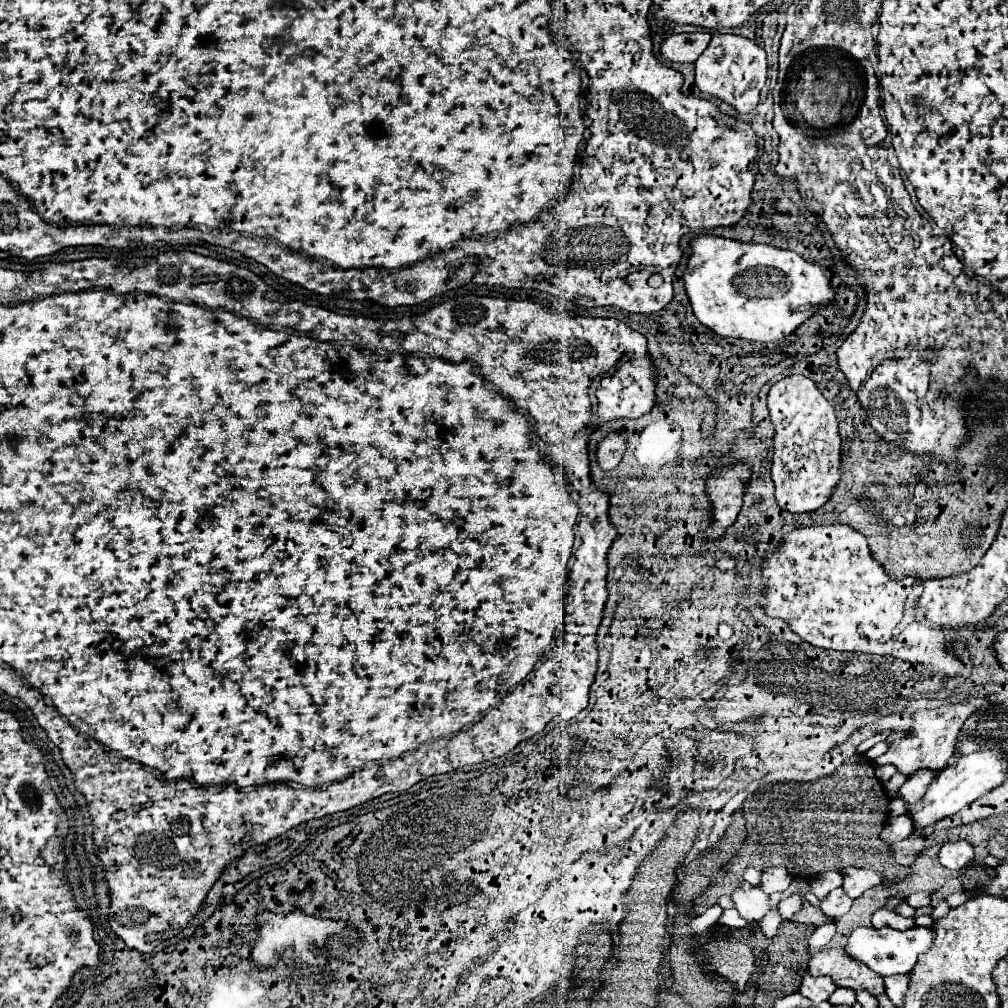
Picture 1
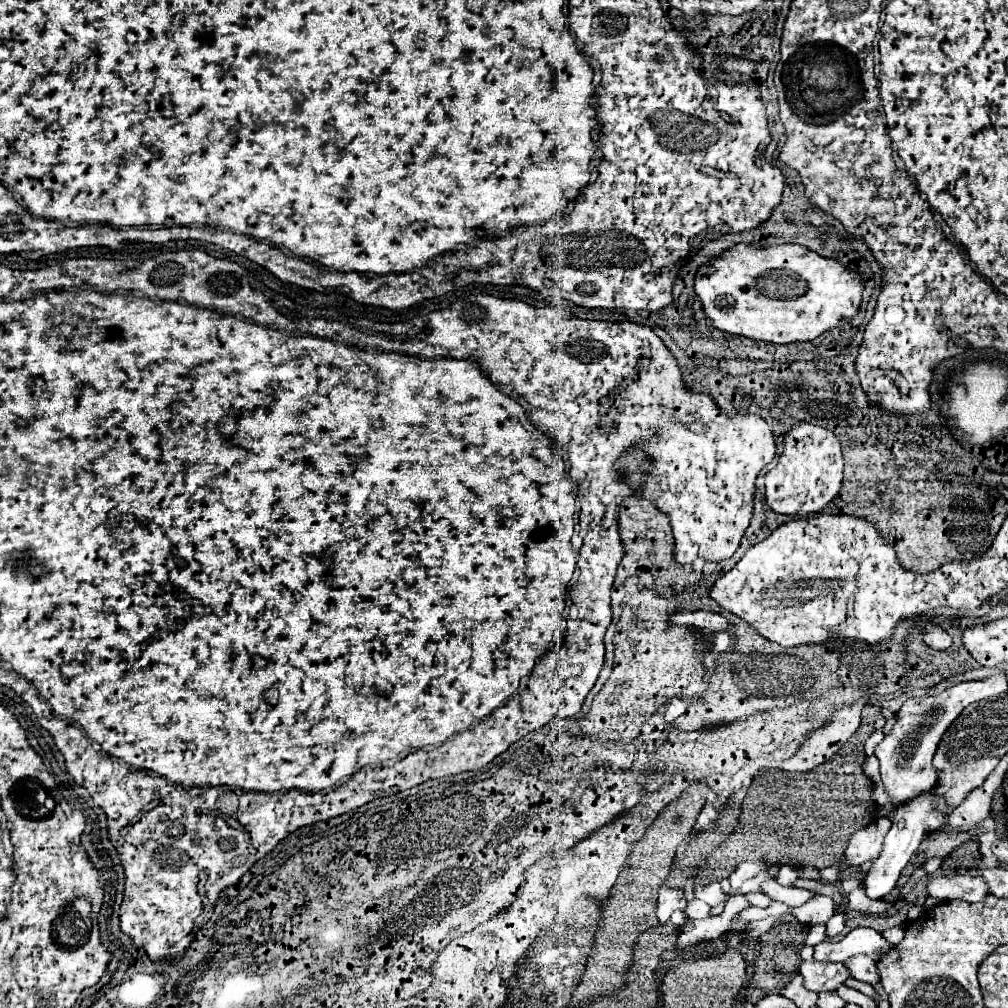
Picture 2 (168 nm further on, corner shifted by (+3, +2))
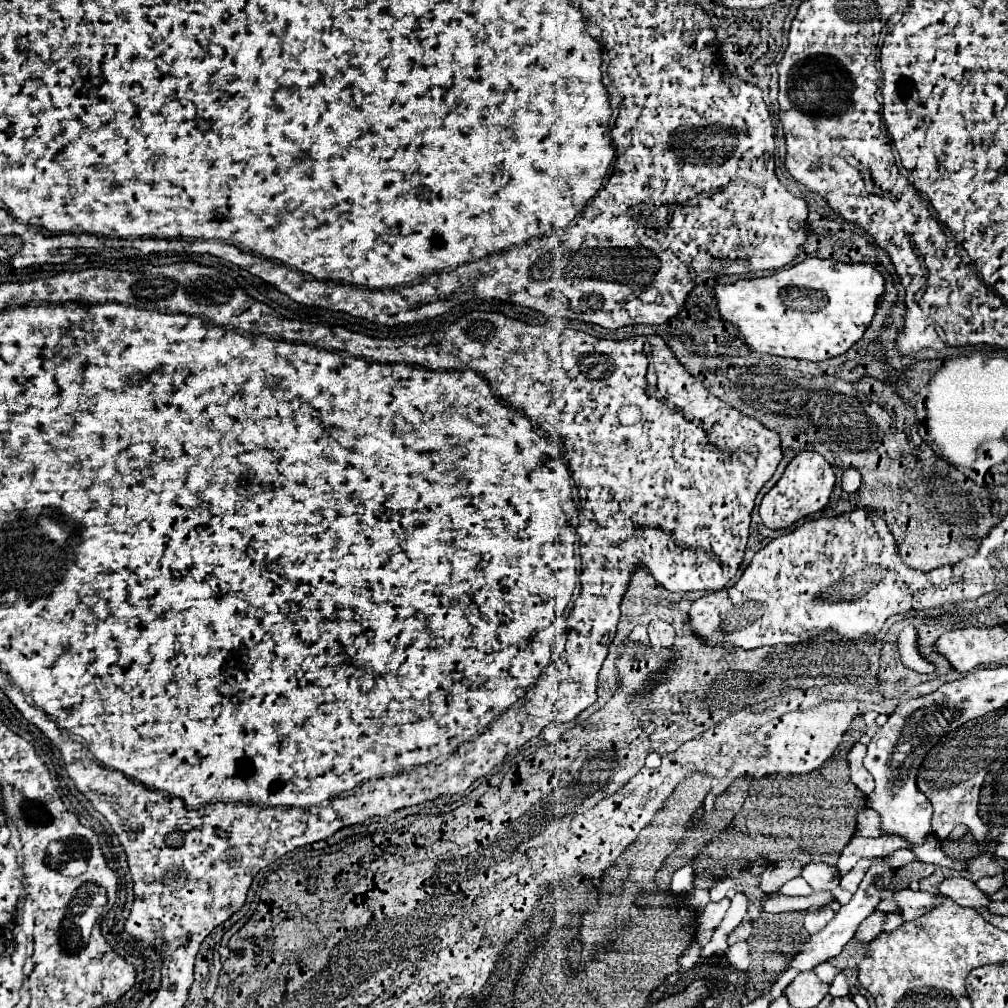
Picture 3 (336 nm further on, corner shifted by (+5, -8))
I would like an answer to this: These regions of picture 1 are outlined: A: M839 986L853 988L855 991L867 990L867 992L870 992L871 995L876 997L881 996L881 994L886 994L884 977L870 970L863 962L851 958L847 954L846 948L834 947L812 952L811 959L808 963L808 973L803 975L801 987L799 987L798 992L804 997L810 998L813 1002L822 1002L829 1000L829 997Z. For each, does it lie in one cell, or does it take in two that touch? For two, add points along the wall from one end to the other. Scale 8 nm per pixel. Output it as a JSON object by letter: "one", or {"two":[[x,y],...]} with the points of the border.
{"A":{"two":[[807,973],[812,975],[828,975],[833,979],[837,987]]}}

